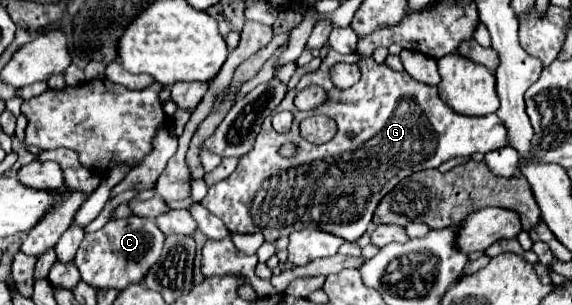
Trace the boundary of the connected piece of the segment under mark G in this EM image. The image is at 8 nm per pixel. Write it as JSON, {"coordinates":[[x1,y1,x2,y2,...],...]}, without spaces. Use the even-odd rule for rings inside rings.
{"coordinates":[[331,50,329,56,321,62,321,68,317,72,305,74,299,80,299,84,291,92,287,92,283,102,273,110,273,112,281,112,281,110,293,112,295,120,293,120,291,130,287,134,275,132,271,126,271,114,269,114,263,120,261,132,255,140,255,146,251,148,251,152,247,152,239,160,237,170,229,178,225,178,209,188,209,192,201,200,201,204,209,212,219,216,231,234,261,232,265,236,265,242,275,242,279,236,289,236,293,230,317,228,317,230,335,234,347,242,355,242,357,238,361,238,367,232,373,212,375,212,377,204,381,202,381,198,395,184,399,184,399,180,403,180,405,176,421,172,421,170,429,170,429,168,439,168,443,162,447,162,451,158,473,156,475,152,487,154,487,152,503,148,507,144,507,130,501,124,497,114,487,114,483,118,467,118,463,114,455,114,455,110,451,110,439,98,437,86,427,86,423,82,417,82,407,72,395,72,385,64,377,64,373,58,359,62,361,78,357,84,353,84,347,90,335,88,331,82,331,76,329,76,331,66,335,62,351,62,351,58,359,58,359,56,355,52,343,56,335,50],[313,84,327,90,329,102,325,102,323,106,319,106,313,112,297,110,293,104,295,94],[313,114,325,114,337,122,339,130,337,130,337,136,333,136,333,140,317,146,317,144,311,144,305,138,301,138,299,124,303,118,313,116],[285,142,293,142,299,148,297,156,291,160,279,156,279,152,277,152]]}

